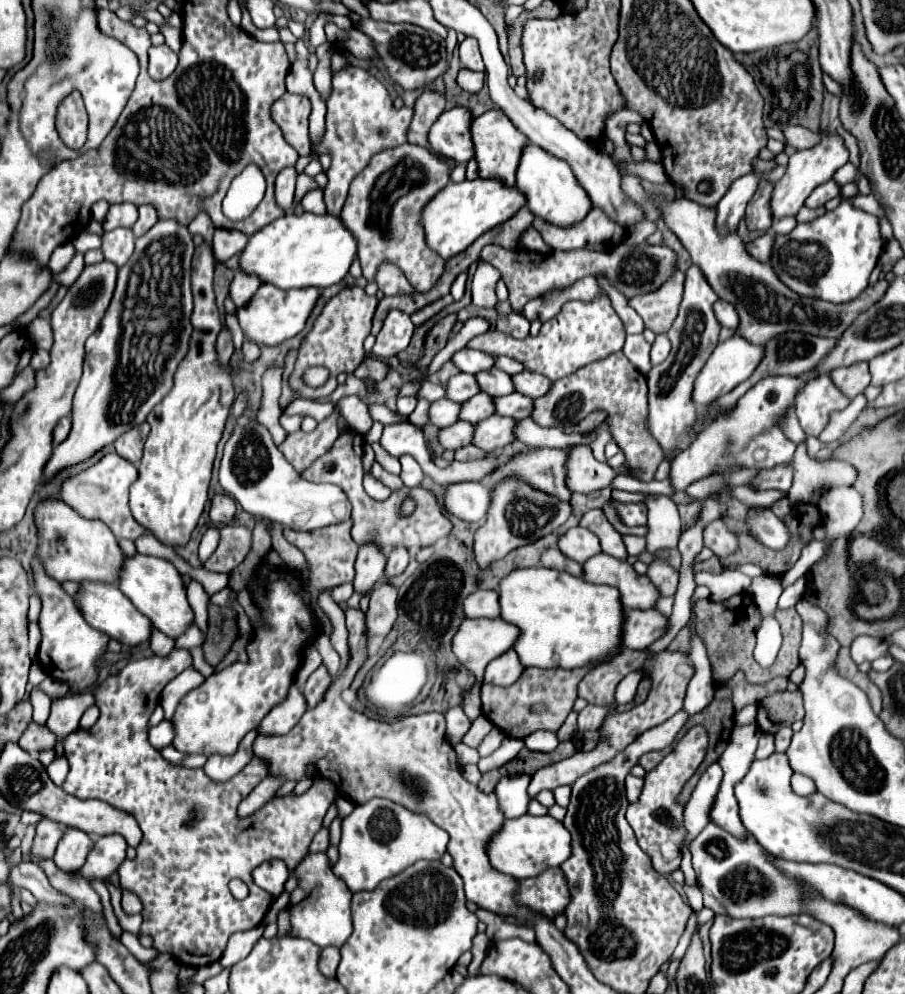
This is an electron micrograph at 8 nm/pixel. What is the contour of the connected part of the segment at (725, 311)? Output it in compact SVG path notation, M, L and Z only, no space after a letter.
M717 301L715 303L715 315L723 327L731 327L731 329L739 327L739 315L735 315L735 307L731 307L731 303Z

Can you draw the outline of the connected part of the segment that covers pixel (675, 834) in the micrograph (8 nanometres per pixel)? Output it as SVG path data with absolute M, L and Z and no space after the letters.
M703 727L689 729L683 735L683 739L677 743L677 747L659 763L659 767L655 767L645 775L645 787L641 797L637 799L637 803L629 805L627 809L627 821L637 835L639 847L651 857L655 871L659 871L661 875L669 875L677 871L681 865L687 829L683 823L685 803L679 803L679 795L683 791L683 785L691 777L691 773L697 771L699 763L703 761L705 749L707 749L705 729Z

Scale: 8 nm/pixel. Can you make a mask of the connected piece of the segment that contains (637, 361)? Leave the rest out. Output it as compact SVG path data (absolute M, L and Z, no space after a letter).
M637 333L637 335L627 335L623 353L627 355L627 359L629 359L643 375L651 369L649 351L651 351L651 343L647 343L641 333Z

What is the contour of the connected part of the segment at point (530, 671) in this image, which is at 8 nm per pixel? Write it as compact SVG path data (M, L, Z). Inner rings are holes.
M527 667L517 683L509 687L489 685L481 687L483 715L499 727L505 735L515 739L525 739L535 731L557 731L567 715L571 713L573 701L577 699L577 685L591 667L583 669L535 669Z

